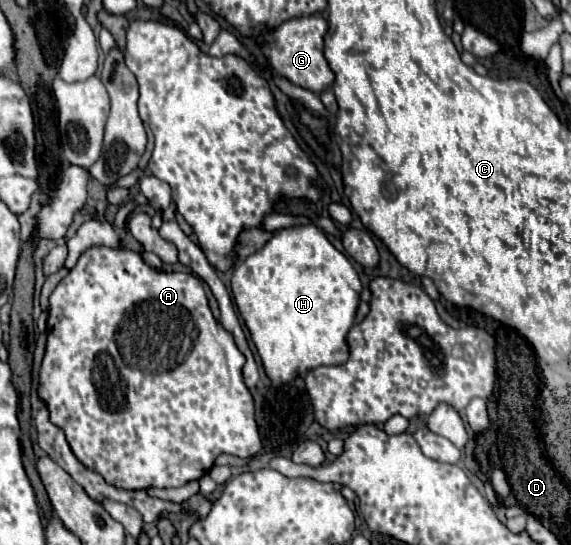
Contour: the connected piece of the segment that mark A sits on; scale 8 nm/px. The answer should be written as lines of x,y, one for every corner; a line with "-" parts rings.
95,246
79,258
77,266
59,282
59,286
51,294
51,310
47,320
47,352
41,366
39,396
49,408
51,422
65,432
67,442
79,462
85,464
89,470
99,472
107,480
107,484
125,490
147,490
151,486
177,488
205,476
219,454
251,458
261,450
261,438
255,424
253,396
243,382
243,366
245,356
235,346
233,334
227,332
221,322
215,320
215,316
211,314
203,282
197,276
187,272
155,270
143,260
139,252
133,250

